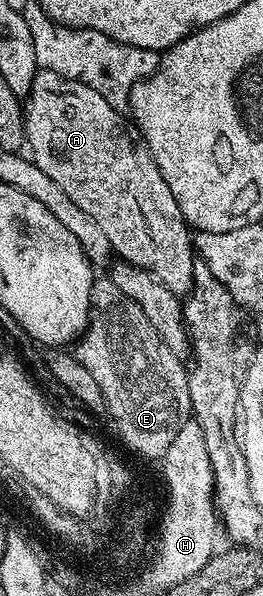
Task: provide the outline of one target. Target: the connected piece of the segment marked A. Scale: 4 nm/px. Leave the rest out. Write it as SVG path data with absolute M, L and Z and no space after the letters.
M38 71L23 104L25 137L29 154L47 178L58 183L67 198L84 210L106 235L114 253L128 264L147 270L163 286L180 296L193 288L195 246L189 225L179 210L171 188L144 143L131 131L126 117L95 94L91 86L63 78L54 72Z

